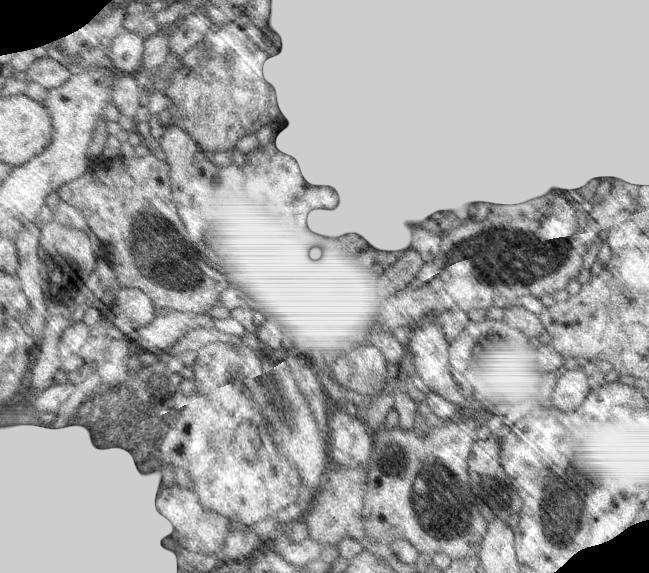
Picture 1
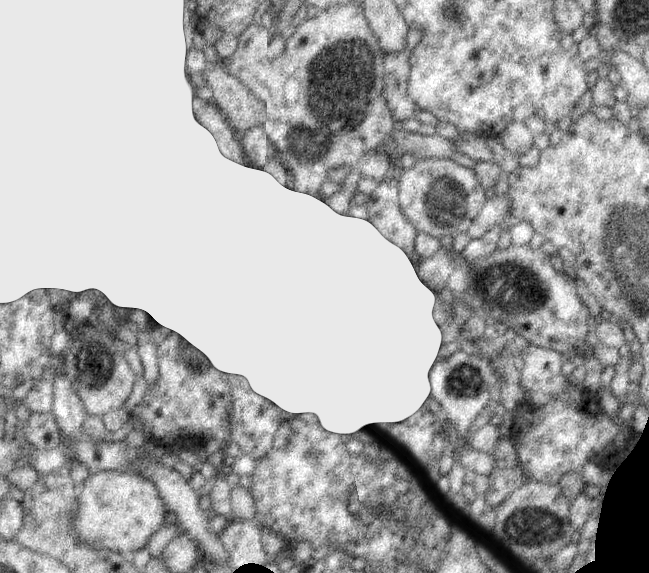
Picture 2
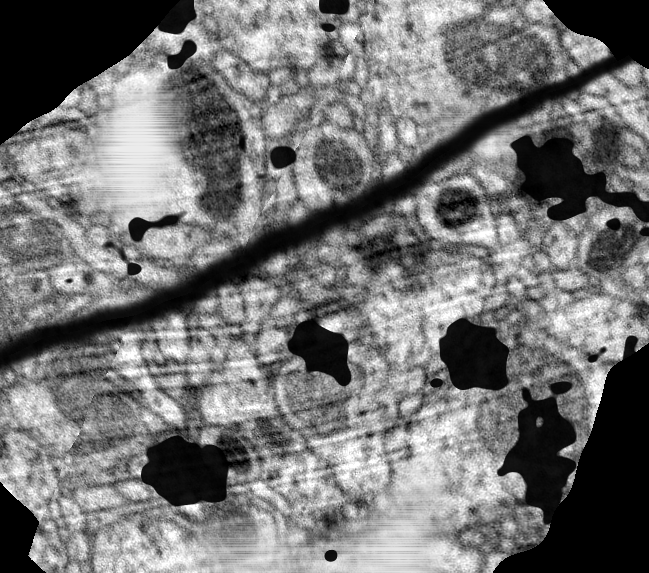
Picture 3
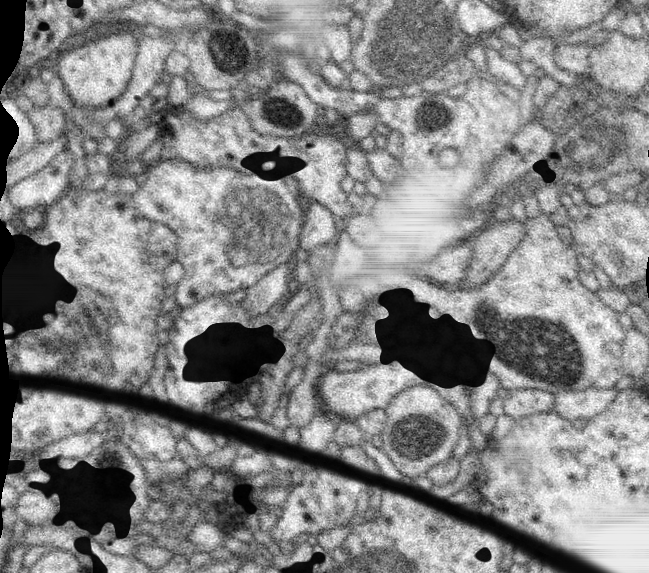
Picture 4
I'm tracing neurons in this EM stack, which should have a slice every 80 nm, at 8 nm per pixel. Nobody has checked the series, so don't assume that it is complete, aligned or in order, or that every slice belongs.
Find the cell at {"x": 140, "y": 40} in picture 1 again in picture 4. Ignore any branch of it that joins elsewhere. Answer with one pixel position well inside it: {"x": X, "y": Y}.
{"x": 42, "y": 190}

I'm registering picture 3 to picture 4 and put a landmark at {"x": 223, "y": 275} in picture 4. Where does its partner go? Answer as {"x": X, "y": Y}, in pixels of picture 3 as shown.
{"x": 376, "y": 370}

